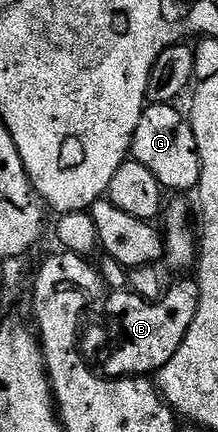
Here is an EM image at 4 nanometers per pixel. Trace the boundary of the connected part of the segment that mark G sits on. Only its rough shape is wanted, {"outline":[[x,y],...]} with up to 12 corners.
{"outline":[[149,104],[131,156],[165,190],[200,184],[192,122]]}

